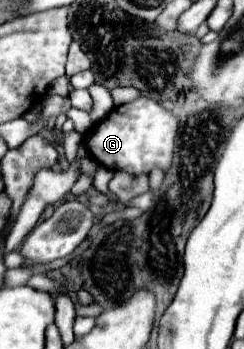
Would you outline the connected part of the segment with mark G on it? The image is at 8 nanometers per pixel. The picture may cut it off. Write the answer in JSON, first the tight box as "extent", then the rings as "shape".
{"extent":[89,97,177,175],"shape":[[[139,97],[131,103],[115,107],[101,123],[89,133],[89,153],[109,169],[121,169],[133,175],[149,173],[153,167],[169,169],[173,159],[173,145],[177,135],[177,119],[171,111],[163,109],[155,99]]]}

